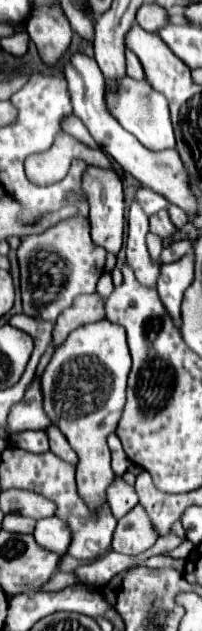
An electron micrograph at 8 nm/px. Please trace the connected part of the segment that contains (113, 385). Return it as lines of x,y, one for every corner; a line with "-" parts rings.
108,319
88,323
72,331
42,373
44,409
52,425
66,435
72,449
80,455
80,463
76,467
78,495
92,513
106,503
106,491
116,477
110,467
106,437
116,431
120,421
126,401
128,373
130,351
126,345
126,331

